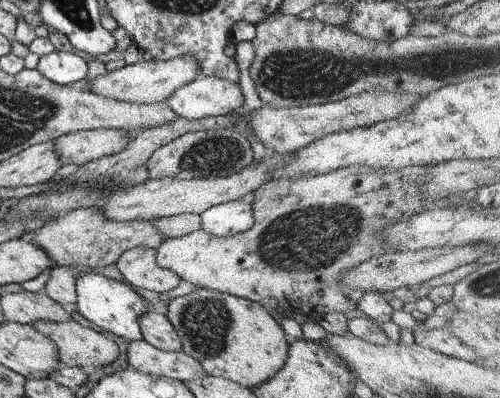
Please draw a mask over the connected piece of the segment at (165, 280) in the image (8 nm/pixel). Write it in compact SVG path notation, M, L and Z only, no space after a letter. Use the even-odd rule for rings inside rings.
M154 248L130 249L120 256L116 267L124 276L126 284L136 290L140 288L165 293L174 290L181 281L174 272L158 266Z

